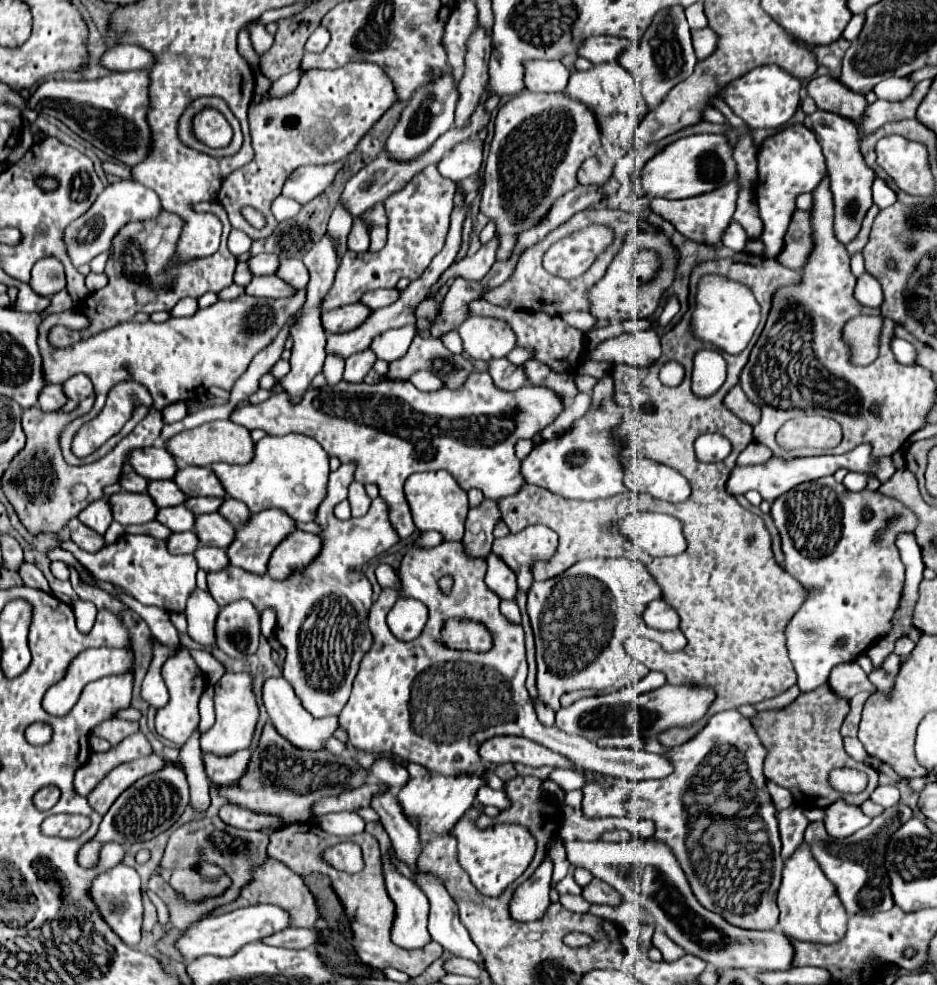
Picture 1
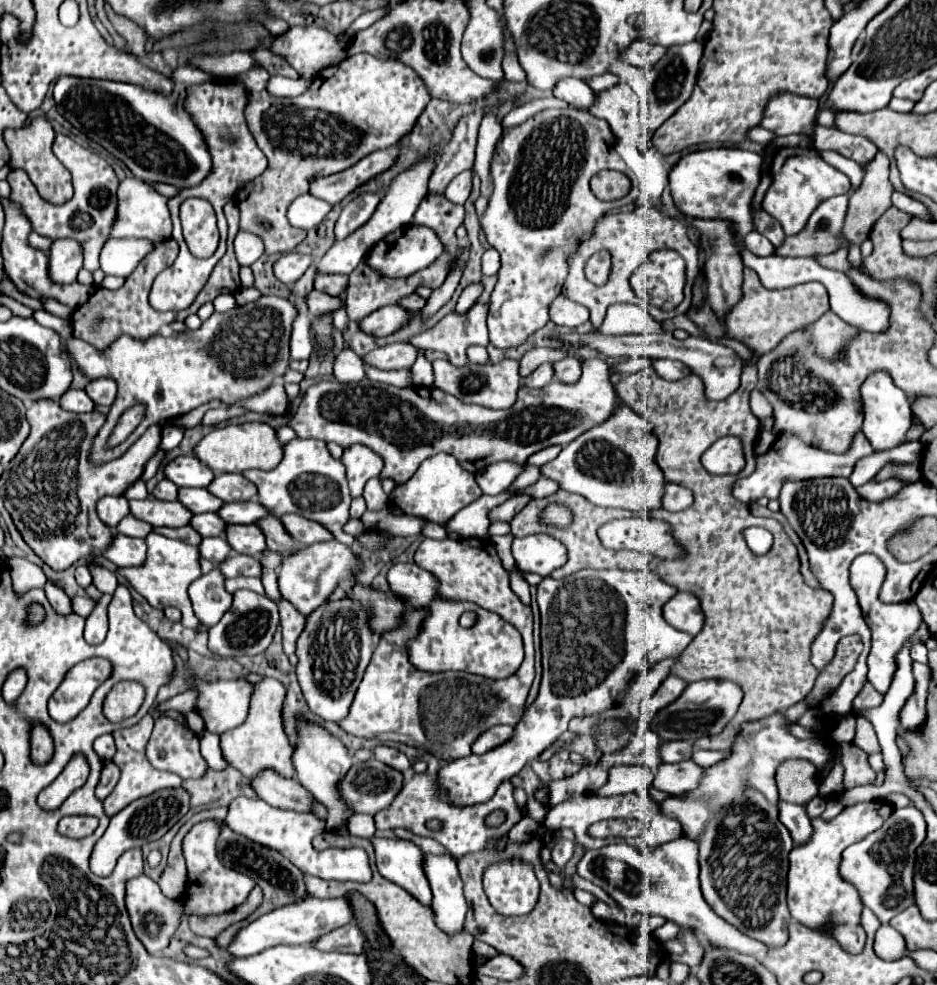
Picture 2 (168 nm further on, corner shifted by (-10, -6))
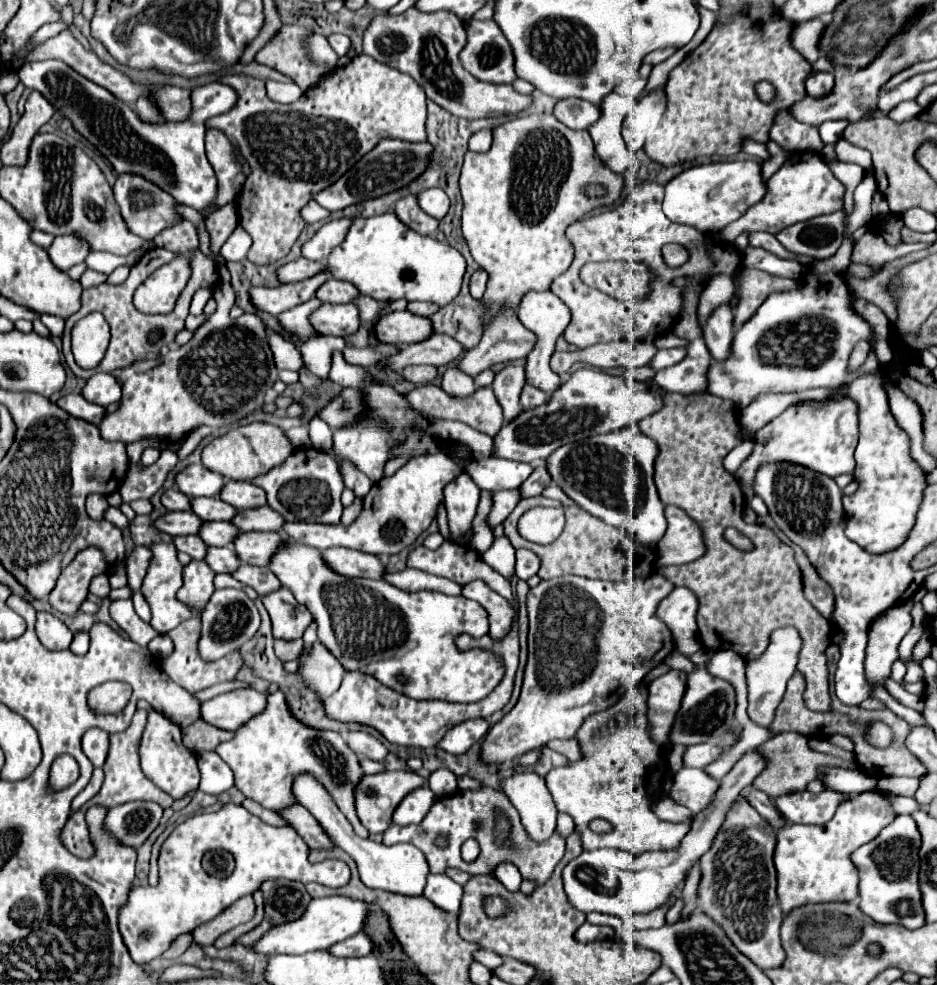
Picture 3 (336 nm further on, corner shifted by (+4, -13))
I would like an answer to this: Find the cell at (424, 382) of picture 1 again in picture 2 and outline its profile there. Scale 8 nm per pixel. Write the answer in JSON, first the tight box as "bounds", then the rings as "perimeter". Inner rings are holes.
{"bounds":[412,349,434,387],"perimeter":[[[423,349],[419,351],[416,363],[412,365],[412,377],[414,377],[414,385],[422,385],[422,387],[434,385],[434,371],[432,371],[432,365],[426,359],[426,353]]]}

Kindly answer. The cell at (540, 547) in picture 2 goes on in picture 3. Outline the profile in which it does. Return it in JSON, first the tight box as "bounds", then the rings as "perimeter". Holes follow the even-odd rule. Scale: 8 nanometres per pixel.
{"bounds":[516,550,540,580],"perimeter":[[[516,550],[516,576],[528,580],[540,568],[540,560],[530,550]]]}

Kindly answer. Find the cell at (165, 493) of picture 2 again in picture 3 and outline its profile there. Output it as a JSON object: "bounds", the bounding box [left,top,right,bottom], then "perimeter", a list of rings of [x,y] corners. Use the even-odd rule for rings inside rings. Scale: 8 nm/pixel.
{"bounds":[162,490,192,510],"perimeter":[[[166,490],[166,492],[162,494],[162,504],[164,504],[168,510],[178,510],[178,508],[190,510],[190,508],[192,508],[190,498],[184,496],[180,490]]]}

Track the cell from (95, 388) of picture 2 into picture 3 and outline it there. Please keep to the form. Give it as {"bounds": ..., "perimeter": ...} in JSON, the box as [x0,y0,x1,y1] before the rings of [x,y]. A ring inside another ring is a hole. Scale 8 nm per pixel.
{"bounds":[82,372,122,406],"perimeter":[[[96,372],[84,386],[82,396],[88,398],[94,404],[100,406],[108,406],[112,402],[118,402],[122,396],[122,384],[118,382],[118,378],[114,374],[104,374],[104,372]]]}

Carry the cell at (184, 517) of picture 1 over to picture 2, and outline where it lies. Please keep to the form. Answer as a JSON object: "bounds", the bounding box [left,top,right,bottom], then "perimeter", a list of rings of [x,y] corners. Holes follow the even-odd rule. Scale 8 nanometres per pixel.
{"bounds":[190,513,226,537],"perimeter":[[[202,513],[190,519],[190,527],[202,537],[218,537],[224,533],[226,523],[216,513]]]}

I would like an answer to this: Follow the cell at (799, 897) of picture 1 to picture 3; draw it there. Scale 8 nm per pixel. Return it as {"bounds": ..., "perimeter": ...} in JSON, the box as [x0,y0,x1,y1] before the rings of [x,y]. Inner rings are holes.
{"bounds":[776,792,896,912],"perimeter":[[[862,792],[840,804],[836,816],[822,826],[796,826],[786,824],[776,832],[776,870],[778,870],[778,898],[782,912],[790,912],[800,904],[816,904],[842,900],[852,902],[858,898],[858,872],[850,854],[874,840],[882,828],[896,820],[892,802],[882,792]]]}

